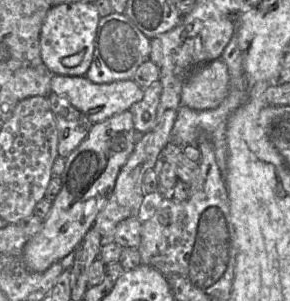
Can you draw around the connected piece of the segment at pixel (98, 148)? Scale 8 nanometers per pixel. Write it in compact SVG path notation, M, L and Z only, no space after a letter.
M129 110L115 114L102 122L94 123L86 138L65 158L65 169L59 176L62 187L52 201L42 229L30 237L23 248L24 264L29 271L44 272L81 244L110 198L118 174L134 150L135 131Z

